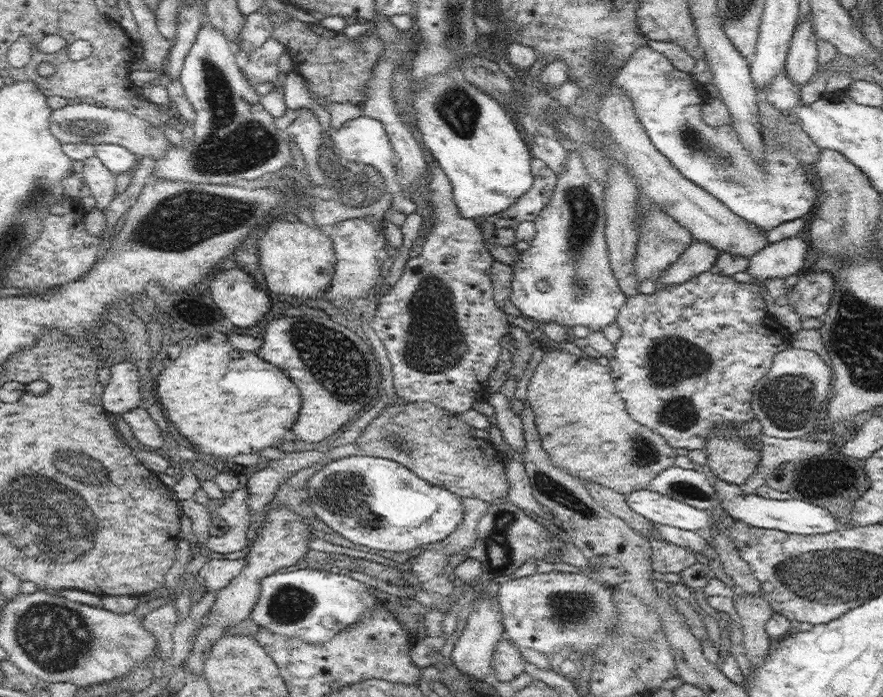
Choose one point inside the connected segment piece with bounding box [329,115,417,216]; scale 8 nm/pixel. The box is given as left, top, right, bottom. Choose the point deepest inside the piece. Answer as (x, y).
(363, 140)

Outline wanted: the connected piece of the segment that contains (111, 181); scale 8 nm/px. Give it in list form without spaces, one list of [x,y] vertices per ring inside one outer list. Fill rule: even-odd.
[[[95,154],[84,162],[82,180],[90,187],[91,196],[96,200],[95,208],[105,213],[108,204],[116,198],[117,177]]]

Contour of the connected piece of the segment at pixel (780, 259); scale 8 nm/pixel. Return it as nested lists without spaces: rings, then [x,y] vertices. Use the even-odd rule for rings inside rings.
[[[798,236],[769,243],[749,259],[747,273],[754,280],[785,278],[803,268],[810,243]]]

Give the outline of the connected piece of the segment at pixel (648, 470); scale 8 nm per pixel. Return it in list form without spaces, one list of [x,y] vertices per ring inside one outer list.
[[[544,323],[539,329],[552,340],[552,344],[547,346],[547,358],[537,366],[537,375],[530,379],[527,402],[534,410],[541,445],[550,454],[552,463],[562,467],[570,475],[610,487],[626,498],[631,492],[648,488],[662,470],[674,464],[676,449],[654,430],[636,422],[628,414],[626,404],[617,393],[614,380],[610,376],[609,367],[597,364],[596,360],[587,356],[570,354],[558,347],[557,343],[567,340],[571,334],[570,328],[555,323]]]

